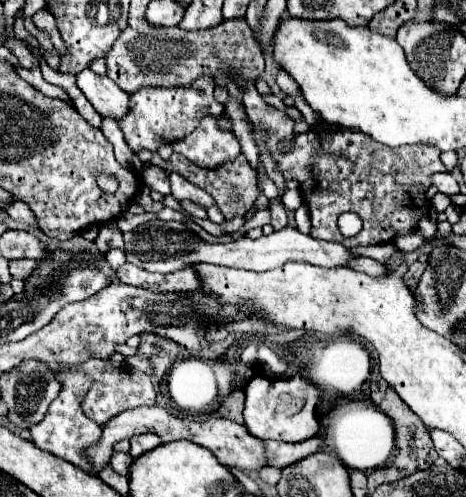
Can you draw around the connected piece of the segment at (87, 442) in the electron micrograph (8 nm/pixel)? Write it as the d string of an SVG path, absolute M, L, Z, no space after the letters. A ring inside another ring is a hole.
M69 370L69 372L57 372L57 378L61 380L63 388L61 388L61 394L57 400L51 402L45 418L31 426L29 432L31 432L31 440L35 446L39 446L41 450L49 452L49 454L55 454L57 458L63 458L67 462L71 462L73 466L85 470L87 474L95 474L95 468L93 464L89 462L89 458L85 456L85 450L89 450L91 444L95 444L99 438L101 438L101 426L91 422L83 412L81 412L81 398L85 394L85 390L89 388L89 378L79 372L79 370Z

